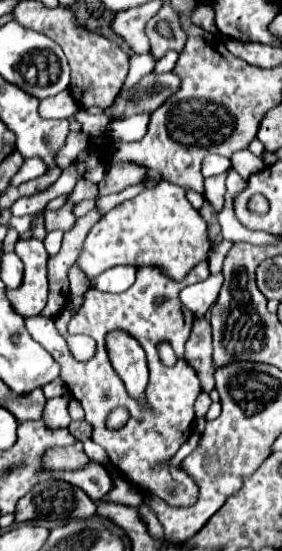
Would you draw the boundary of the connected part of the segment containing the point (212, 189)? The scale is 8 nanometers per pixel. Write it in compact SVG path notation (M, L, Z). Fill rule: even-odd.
M228 173L216 175L216 177L208 177L204 183L204 197L214 205L216 211L222 209L224 205L224 181L226 181Z

